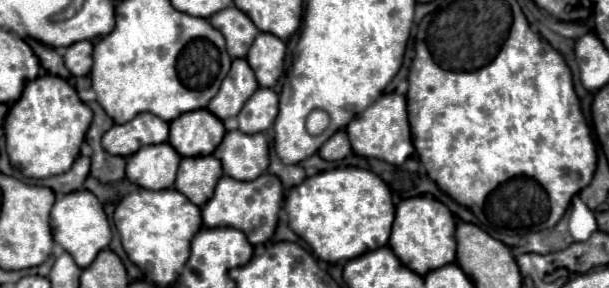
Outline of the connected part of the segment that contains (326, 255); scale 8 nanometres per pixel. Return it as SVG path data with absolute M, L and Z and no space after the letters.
M333 168L305 178L303 184L291 188L283 202L291 230L309 244L312 254L323 262L353 260L363 252L387 246L389 234L395 218L395 206L391 202L391 192L387 184L373 172L361 168Z

